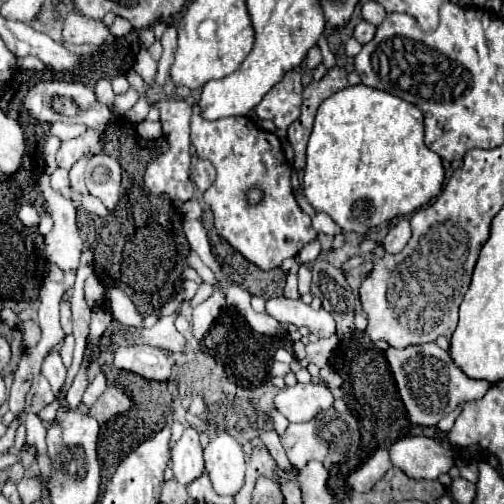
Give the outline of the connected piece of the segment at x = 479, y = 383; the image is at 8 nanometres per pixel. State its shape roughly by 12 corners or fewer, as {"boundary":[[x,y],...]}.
{"boundary":[[436,343],[386,351],[412,423],[434,427],[490,383]]}

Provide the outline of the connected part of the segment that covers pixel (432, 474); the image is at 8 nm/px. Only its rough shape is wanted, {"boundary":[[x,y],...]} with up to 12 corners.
{"boundary":[[408,435],[390,447],[412,479],[438,479],[454,465],[434,438]]}

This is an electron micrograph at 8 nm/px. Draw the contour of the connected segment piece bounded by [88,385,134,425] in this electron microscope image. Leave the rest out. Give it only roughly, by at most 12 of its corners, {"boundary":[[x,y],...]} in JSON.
{"boundary":[[108,385],[88,415],[102,425],[134,403],[124,389]]}

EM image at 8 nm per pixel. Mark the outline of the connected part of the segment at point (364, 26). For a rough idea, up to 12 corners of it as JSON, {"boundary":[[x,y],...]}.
{"boundary":[[360,21],[354,29],[358,43],[368,43],[374,37],[376,27]]}

